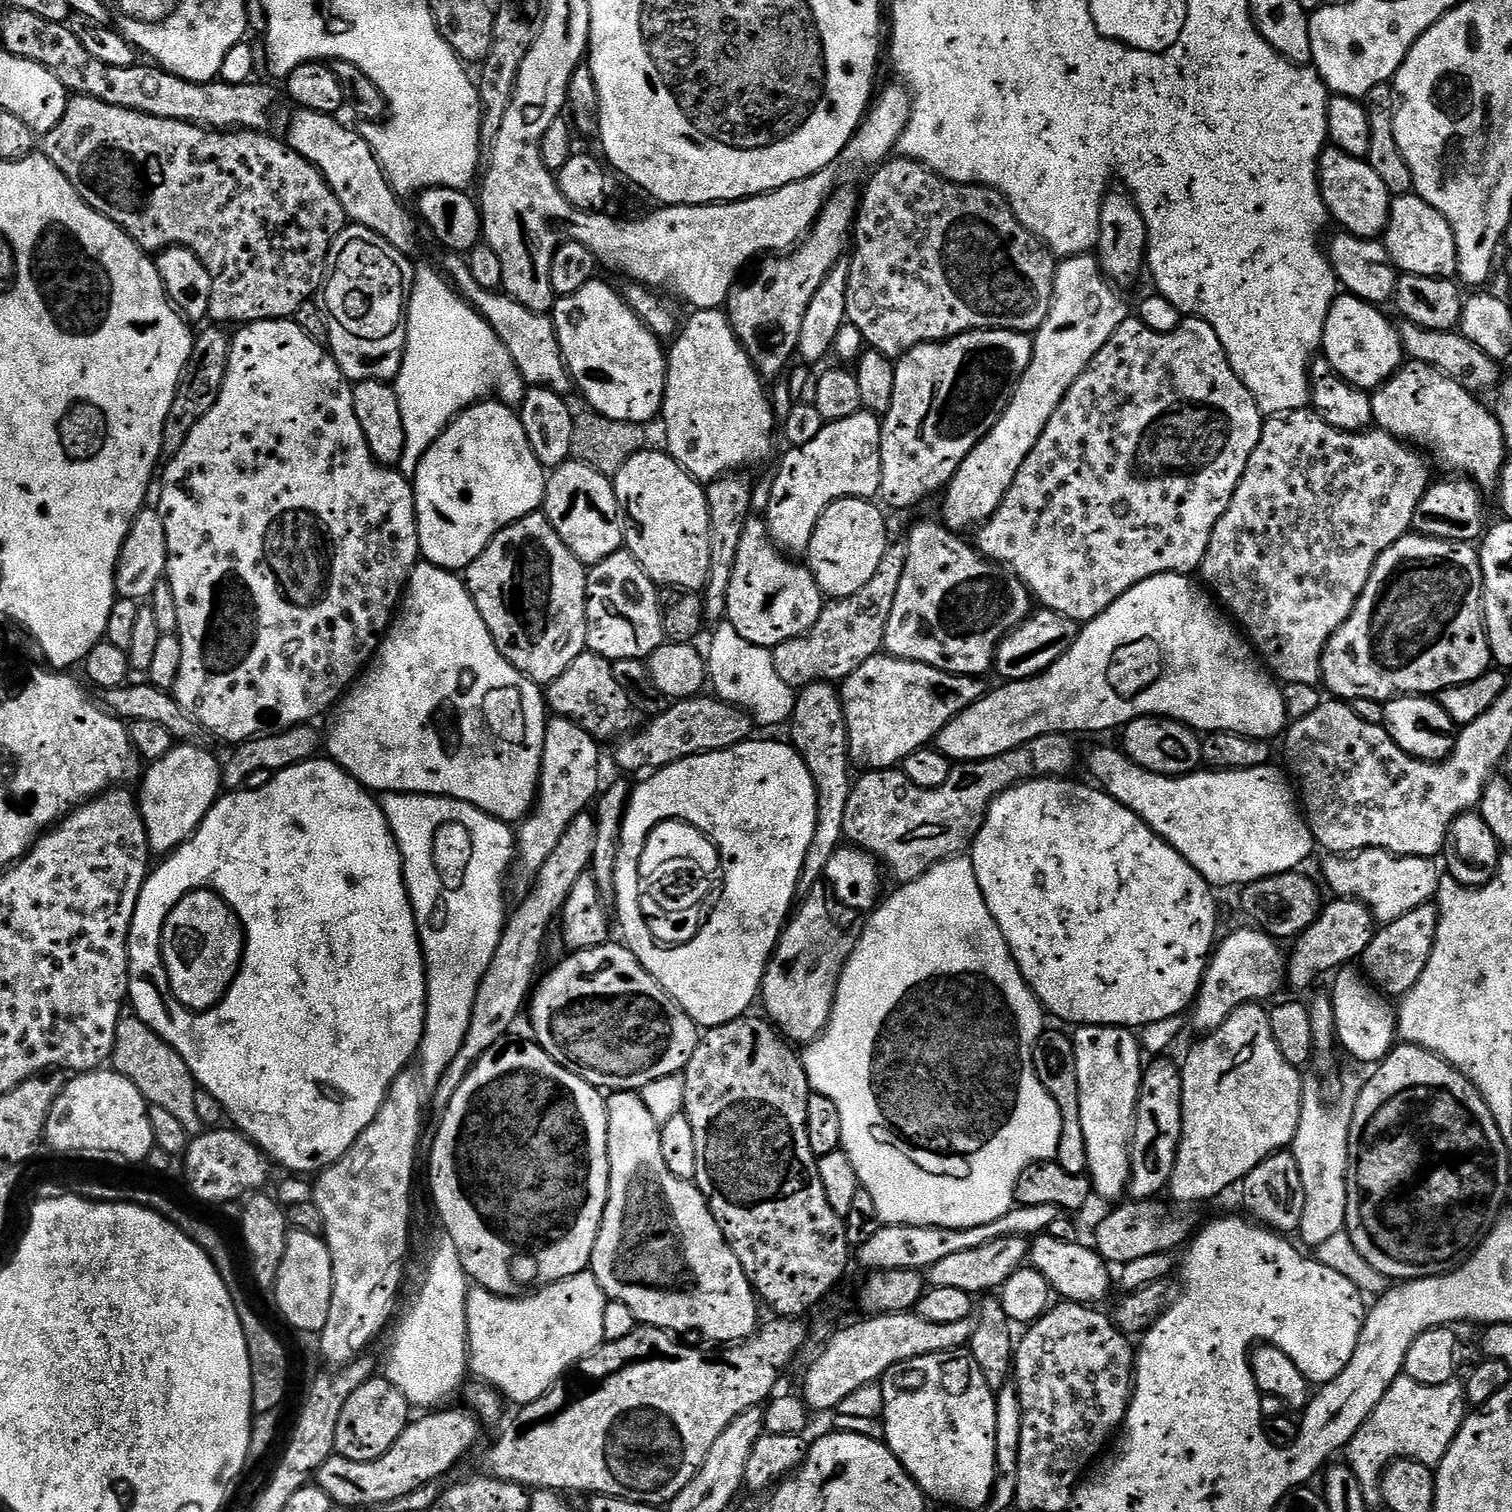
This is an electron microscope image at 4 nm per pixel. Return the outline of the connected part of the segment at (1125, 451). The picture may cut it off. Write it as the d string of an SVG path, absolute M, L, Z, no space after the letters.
M1139 318L1124 320L1122 326L1118 326L1118 330L1114 330L1114 334L1106 342L1106 346L1102 346L1102 350L1098 350L1095 358L1088 363L1086 370L1074 382L1074 386L1070 386L1070 390L1064 395L1062 402L1054 410L1050 422L1046 422L1046 426L1042 430L1038 442L1030 450L1026 462L1022 462L1022 466L1017 470L1014 482L1010 486L1008 493L1002 498L1002 502L996 512L988 520L985 520L983 524L979 525L978 533L980 532L980 537L974 540L975 547L985 560L1000 565L1001 568L1007 570L1016 579L1020 580L1034 597L1035 603L1043 606L1047 611L1057 612L1077 622L1087 622L1098 618L1098 614L1102 614L1107 610L1123 592L1130 590L1135 584L1142 582L1146 578L1157 576L1158 574L1166 574L1167 572L1192 574L1199 569L1202 558L1208 549L1210 534L1214 530L1218 518L1222 518L1222 514L1226 514L1226 510L1230 506L1230 498L1234 498L1234 490L1246 470L1246 462L1250 458L1250 454L1254 454L1254 446L1258 446L1260 435L1264 429L1264 422L1265 417L1256 405L1256 399L1250 394L1247 386L1240 381L1238 374L1234 374L1234 370L1228 361L1226 350L1222 346L1222 342L1218 342L1218 334L1214 334L1214 330L1205 320L1197 320L1195 318L1181 319L1180 325L1176 328L1175 332L1155 332L1154 330L1150 330Z

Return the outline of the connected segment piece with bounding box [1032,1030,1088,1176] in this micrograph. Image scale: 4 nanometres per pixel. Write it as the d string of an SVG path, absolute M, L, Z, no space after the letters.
M1051 1030L1041 1032L1032 1047L1032 1065L1038 1082L1046 1090L1046 1094L1054 1098L1062 1118L1062 1134L1058 1134L1054 1162L1062 1166L1066 1174L1085 1175L1088 1171L1088 1159L1086 1158L1086 1144L1082 1138L1082 1120L1078 1106L1078 1070L1074 1058L1072 1036L1069 1033L1051 1032Z

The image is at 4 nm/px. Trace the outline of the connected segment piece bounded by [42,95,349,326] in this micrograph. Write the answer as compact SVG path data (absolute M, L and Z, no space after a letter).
M73 95L66 106L66 114L54 130L50 130L42 138L42 154L78 190L78 194L95 212L106 219L114 221L145 253L159 254L166 248L189 248L195 254L212 279L212 300L208 303L209 321L220 326L243 326L253 324L256 320L282 320L295 317L296 311L317 295L318 289L326 279L328 268L328 251L338 238L338 234L349 223L348 215L342 210L342 202L330 190L330 186L322 178L322 174L306 158L302 158L294 149L288 147L283 139L275 140L264 132L247 130L209 130L197 124L174 122L166 118L154 118L141 112L131 112L118 106L110 106L101 100L89 96Z

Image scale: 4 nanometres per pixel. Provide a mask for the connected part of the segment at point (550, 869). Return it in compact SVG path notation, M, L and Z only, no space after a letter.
M588 814L577 816L551 845L553 848L541 862L540 869L536 872L536 881L533 882L532 889L525 894L524 901L513 912L511 909L498 948L494 950L492 961L474 994L474 1004L464 1040L460 1043L455 1059L452 1059L450 1066L444 1071L442 1084L445 1084L445 1089L451 1090L463 1080L469 1066L475 1064L484 1051L494 1046L494 1042L507 1033L504 1031L515 1022L520 1007L523 1004L525 1007L534 984L532 975L535 974L536 963L540 960L540 939L543 938L548 923L563 913L564 902L572 889L572 883L585 875L591 856L591 839L595 836L596 825L593 817Z

